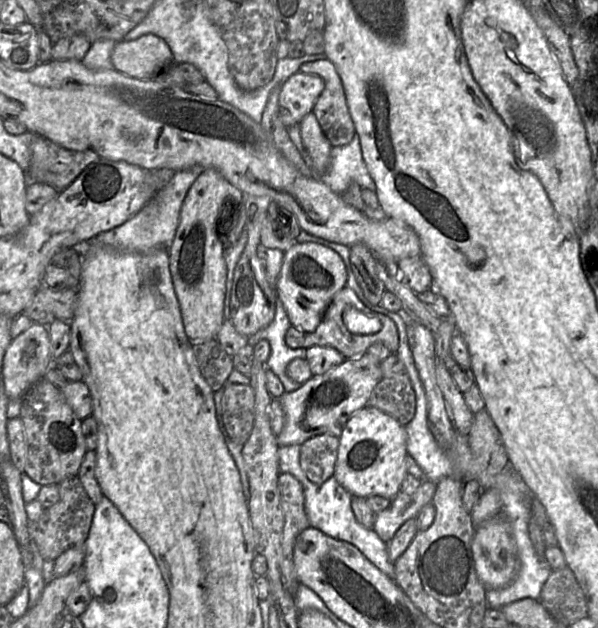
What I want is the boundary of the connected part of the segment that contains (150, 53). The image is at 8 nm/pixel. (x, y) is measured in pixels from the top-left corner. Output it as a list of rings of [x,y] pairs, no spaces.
[[[154,34],[116,41],[111,61],[116,70],[137,79],[151,79],[174,62],[168,44]]]

